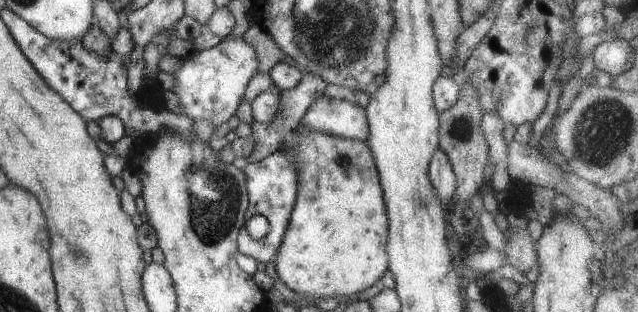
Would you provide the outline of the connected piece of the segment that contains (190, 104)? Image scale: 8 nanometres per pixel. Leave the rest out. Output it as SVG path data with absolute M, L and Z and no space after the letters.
M243 35L222 39L221 42L203 51L193 51L183 59L181 66L173 72L173 91L183 106L183 114L194 122L211 122L214 127L228 122L235 115L249 80L257 74L259 60L253 46L249 46Z

